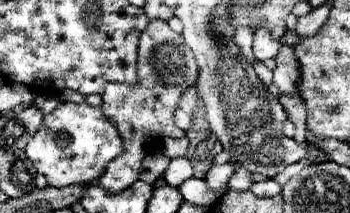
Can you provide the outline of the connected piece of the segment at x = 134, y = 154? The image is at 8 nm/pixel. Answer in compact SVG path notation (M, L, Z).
M151 20L147 30L141 34L141 44L139 44L139 58L137 58L137 78L139 82L135 86L127 86L127 84L119 84L119 82L109 82L105 92L103 92L103 112L109 116L109 118L115 118L117 122L117 130L125 142L123 146L123 152L107 166L105 174L97 180L99 186L103 186L107 192L111 194L117 194L125 188L129 188L141 174L141 168L143 168L143 158L151 152L159 152L161 150L161 138L165 136L171 136L171 138L183 138L185 132L179 130L175 124L173 124L173 114L179 106L179 98L183 94L183 90L187 90L187 86L195 86L195 80L197 80L197 64L195 64L195 58L193 58L193 52L191 48L185 46L183 42L183 36L173 32L169 28L167 22L163 20Z

